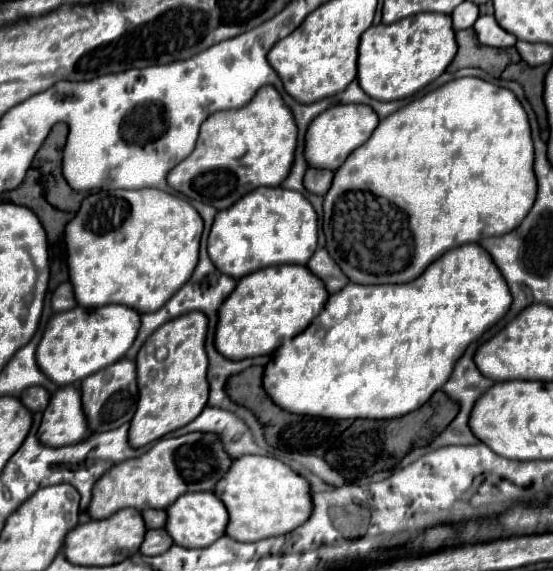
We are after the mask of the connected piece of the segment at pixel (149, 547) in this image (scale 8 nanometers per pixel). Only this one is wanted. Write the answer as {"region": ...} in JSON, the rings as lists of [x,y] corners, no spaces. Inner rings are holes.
{"region":[[[150,529],[144,535],[144,541],[140,545],[142,555],[160,555],[172,545],[172,539],[168,539],[168,533],[164,529]]]}

